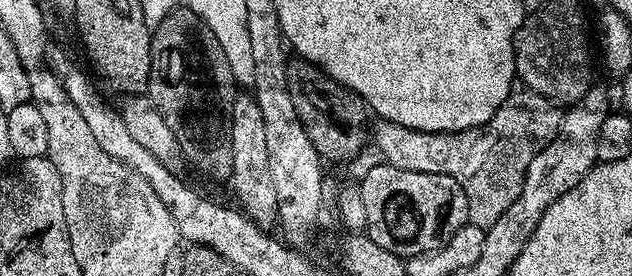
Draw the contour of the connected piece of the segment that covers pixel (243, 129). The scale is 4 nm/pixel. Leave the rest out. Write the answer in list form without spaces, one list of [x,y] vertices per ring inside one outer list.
[[[236,95],[232,106],[233,166],[229,184],[235,187],[235,194],[245,209],[245,215],[258,228],[274,229],[279,223],[277,189],[273,187],[273,174],[269,170],[269,149],[265,143],[265,118],[261,116],[261,106],[254,95]]]

